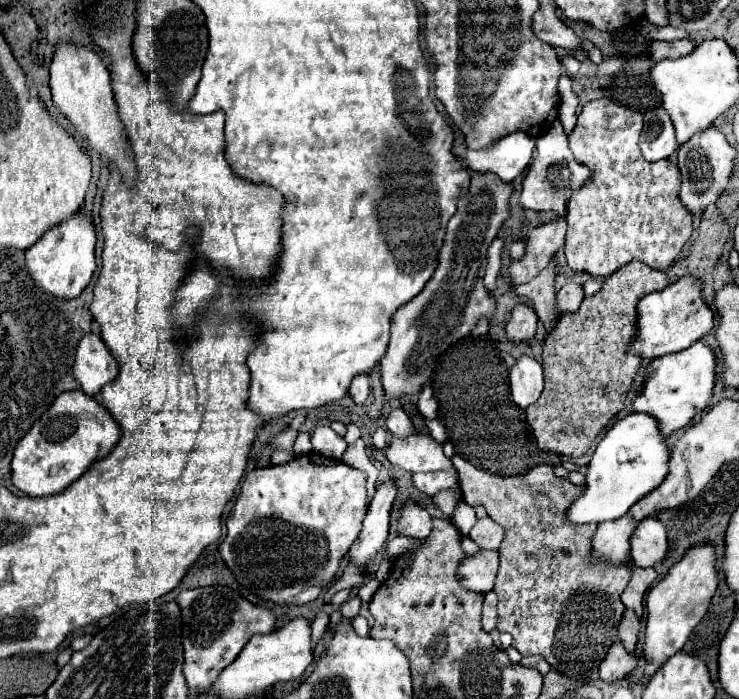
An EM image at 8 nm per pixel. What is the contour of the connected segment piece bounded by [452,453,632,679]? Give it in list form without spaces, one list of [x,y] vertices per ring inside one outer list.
[[[498,453],[490,455],[490,469],[474,465],[474,457],[454,455],[452,463],[460,477],[462,497],[468,505],[484,505],[488,517],[504,527],[504,541],[498,549],[500,569],[494,583],[494,593],[498,595],[498,631],[512,635],[512,645],[522,657],[542,655],[552,669],[558,669],[566,677],[588,679],[598,673],[598,665],[608,653],[612,641],[618,639],[616,627],[622,619],[624,605],[620,593],[626,589],[632,571],[630,565],[604,567],[590,559],[590,541],[596,531],[596,523],[590,525],[570,525],[566,521],[566,511],[570,503],[582,493],[582,487],[572,485],[568,479],[554,475],[550,465],[538,465],[524,475],[502,477]]]

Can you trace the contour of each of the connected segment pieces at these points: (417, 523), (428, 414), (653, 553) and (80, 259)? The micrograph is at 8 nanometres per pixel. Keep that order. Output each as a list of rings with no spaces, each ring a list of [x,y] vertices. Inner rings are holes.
[[[410,499],[410,501],[404,505],[402,517],[400,517],[400,521],[398,521],[398,531],[400,531],[400,535],[424,539],[424,537],[428,537],[430,529],[432,529],[432,517],[428,515],[426,509],[422,509],[420,505],[416,505],[416,503]]]
[[[424,387],[420,393],[418,411],[424,415],[424,419],[438,419],[438,401],[434,399],[430,387]]]
[[[646,517],[636,527],[636,533],[632,533],[632,545],[630,545],[630,559],[636,567],[654,567],[658,561],[666,557],[668,551],[668,537],[666,527],[654,519]]]
[[[76,213],[70,221],[50,229],[34,247],[26,251],[28,275],[42,293],[56,299],[74,299],[84,291],[96,271],[94,247],[96,235],[92,221],[82,213]]]

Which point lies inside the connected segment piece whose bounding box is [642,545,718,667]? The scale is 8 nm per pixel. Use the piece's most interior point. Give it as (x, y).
(675, 605)

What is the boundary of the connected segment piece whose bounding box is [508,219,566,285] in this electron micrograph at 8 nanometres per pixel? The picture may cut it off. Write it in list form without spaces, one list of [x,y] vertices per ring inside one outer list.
[[[554,221],[534,227],[526,237],[526,251],[522,259],[512,259],[508,275],[514,285],[530,283],[550,261],[550,257],[564,245],[566,221]]]

